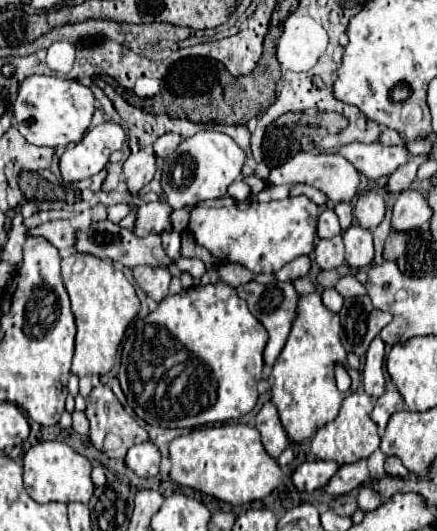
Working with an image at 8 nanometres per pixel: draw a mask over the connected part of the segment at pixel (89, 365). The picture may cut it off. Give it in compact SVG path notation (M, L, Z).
M87 253L69 255L67 259L63 259L61 269L77 323L75 357L71 371L77 377L107 375L115 365L117 349L129 323L137 317L141 309L135 287L127 281L121 269L113 267L113 263Z

